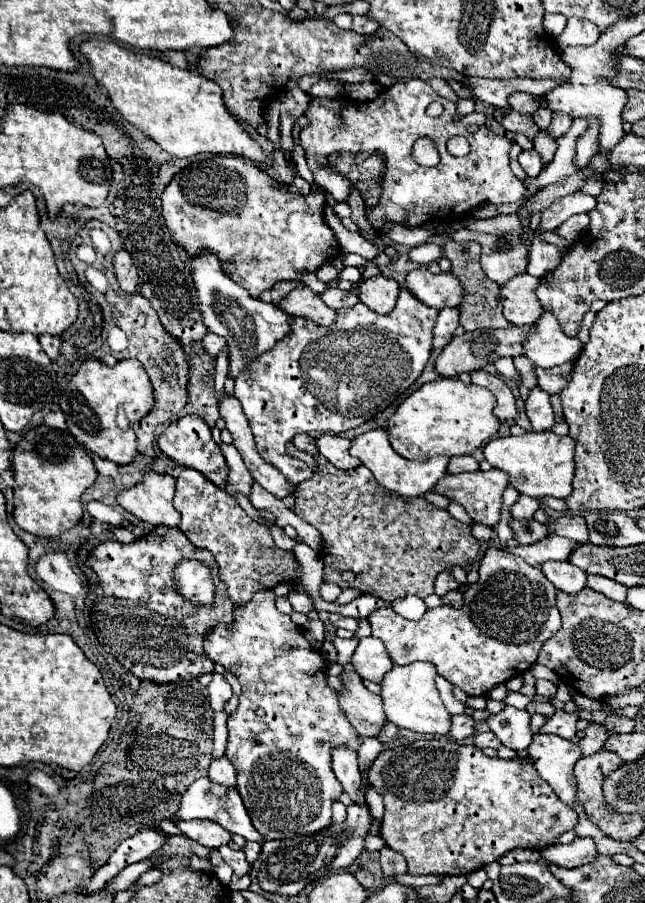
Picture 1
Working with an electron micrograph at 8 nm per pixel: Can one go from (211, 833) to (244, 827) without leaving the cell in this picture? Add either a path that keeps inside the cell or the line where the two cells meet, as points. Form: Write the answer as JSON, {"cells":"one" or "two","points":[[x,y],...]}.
{"cells":"two","points":[[176,824],[181,822],[181,820],[210,820],[215,821],[232,834]]}

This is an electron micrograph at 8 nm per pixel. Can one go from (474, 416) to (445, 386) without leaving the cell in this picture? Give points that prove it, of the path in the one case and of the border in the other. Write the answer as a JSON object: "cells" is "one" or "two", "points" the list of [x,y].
{"cells":"one","points":[[459,409]]}

